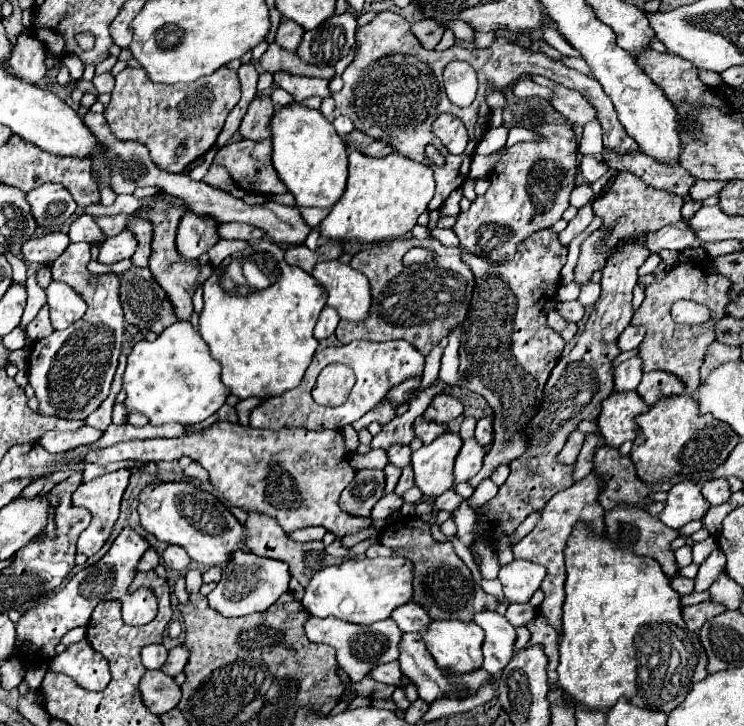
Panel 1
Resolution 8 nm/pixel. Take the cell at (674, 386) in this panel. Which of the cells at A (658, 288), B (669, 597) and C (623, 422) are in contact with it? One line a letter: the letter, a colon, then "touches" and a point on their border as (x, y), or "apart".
A: touches (671, 374)
B: apart
C: touches (642, 398)

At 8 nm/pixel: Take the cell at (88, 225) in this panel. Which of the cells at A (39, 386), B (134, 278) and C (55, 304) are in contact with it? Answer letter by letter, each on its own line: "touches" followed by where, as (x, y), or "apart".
A: touches (81, 241)
B: apart
C: apart

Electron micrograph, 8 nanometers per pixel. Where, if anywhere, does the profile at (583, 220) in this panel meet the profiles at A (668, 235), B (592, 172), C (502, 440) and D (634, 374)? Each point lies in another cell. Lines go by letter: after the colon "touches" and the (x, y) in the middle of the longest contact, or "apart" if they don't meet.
A: apart
B: apart
C: touches (560, 242)
D: apart

